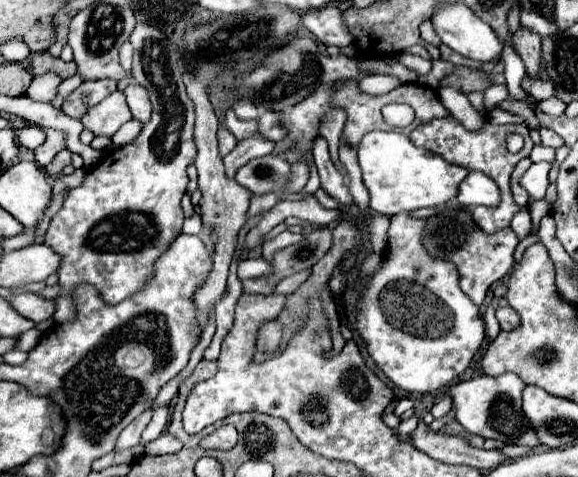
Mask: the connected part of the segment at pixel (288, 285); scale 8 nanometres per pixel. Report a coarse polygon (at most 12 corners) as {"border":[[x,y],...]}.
{"border":[[309,268],[283,279],[274,294],[289,295],[308,279]]}

